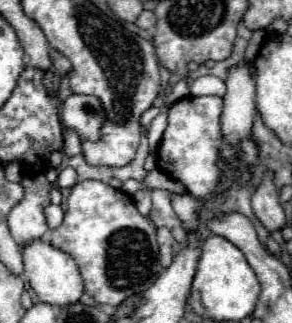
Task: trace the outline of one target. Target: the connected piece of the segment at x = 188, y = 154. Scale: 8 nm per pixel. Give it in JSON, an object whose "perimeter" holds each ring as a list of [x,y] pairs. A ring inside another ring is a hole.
{"perimeter":[[[185,96],[167,112],[167,128],[163,132],[159,144],[159,170],[179,180],[189,194],[199,198],[209,198],[215,192],[215,184],[219,182],[221,168],[215,164],[215,156],[219,154],[221,134],[219,134],[219,118],[223,110],[223,100],[219,96]]]}

